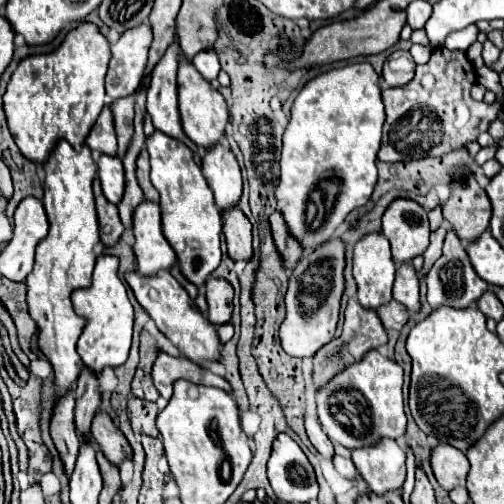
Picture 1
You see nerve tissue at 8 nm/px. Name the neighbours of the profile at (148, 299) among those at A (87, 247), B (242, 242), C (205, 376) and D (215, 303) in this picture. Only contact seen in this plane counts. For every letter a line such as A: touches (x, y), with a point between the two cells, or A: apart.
A: apart
B: apart
C: touches (193, 361)
D: touches (210, 321)

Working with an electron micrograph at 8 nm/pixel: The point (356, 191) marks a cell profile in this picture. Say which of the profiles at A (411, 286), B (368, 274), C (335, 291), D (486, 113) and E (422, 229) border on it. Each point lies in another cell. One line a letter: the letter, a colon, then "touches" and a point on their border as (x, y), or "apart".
A: apart
B: apart
C: touches (319, 244)
D: touches (383, 122)
E: apart

